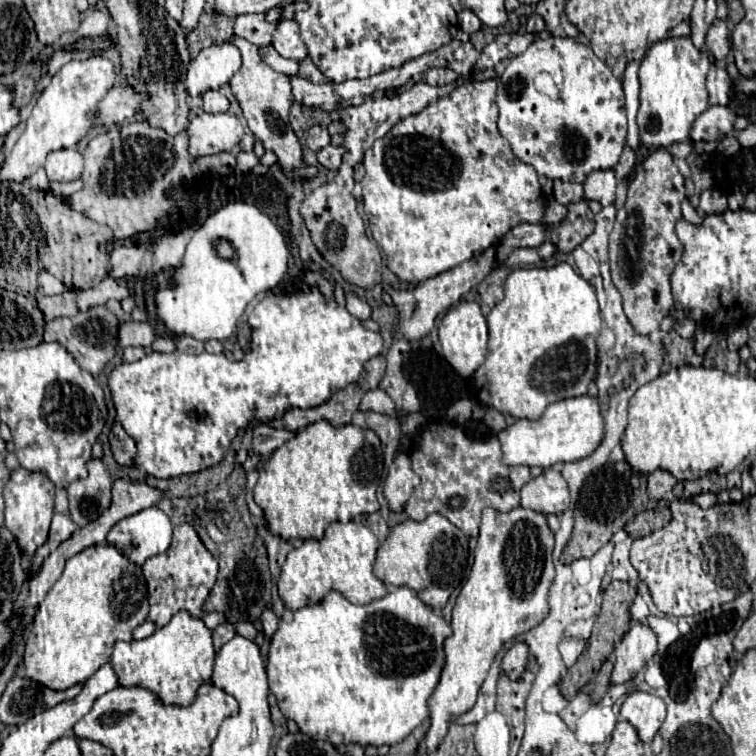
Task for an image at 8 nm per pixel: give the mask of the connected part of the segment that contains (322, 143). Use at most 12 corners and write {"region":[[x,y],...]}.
{"region":[[321,125],[311,127],[307,145],[319,151],[331,143],[331,135]]}

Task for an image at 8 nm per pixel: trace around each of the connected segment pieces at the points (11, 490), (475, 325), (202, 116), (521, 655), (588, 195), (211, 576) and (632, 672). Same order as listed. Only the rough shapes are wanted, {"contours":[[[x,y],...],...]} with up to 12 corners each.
{"contours":[[[19,467],[3,489],[23,553],[47,541],[55,485]],[[461,301],[439,323],[441,353],[461,377],[487,355],[487,321]],[[229,113],[189,121],[191,157],[231,151],[243,127]],[[515,643],[501,661],[509,679],[521,679],[529,647]],[[613,169],[593,171],[585,183],[585,199],[603,207],[615,200]],[[189,523],[143,563],[149,619],[193,617],[215,585],[217,563]],[[633,621],[615,647],[613,683],[625,683],[655,655],[657,637]]]}

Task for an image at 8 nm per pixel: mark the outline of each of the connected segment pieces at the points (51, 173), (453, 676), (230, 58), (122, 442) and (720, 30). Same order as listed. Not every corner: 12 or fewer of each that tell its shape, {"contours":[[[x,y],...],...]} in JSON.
{"contours":[[[77,149],[47,155],[51,181],[73,181],[83,173]],[[483,509],[429,699],[435,751],[501,645],[547,617],[543,513]],[[233,43],[205,47],[191,61],[193,97],[227,85],[241,67]],[[115,421],[109,447],[119,465],[133,465],[135,441]],[[715,19],[707,31],[705,47],[715,59],[729,53],[727,23]]]}

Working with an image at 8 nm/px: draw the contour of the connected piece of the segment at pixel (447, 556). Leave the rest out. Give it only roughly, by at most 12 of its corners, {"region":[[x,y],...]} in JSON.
{"region":[[447,517],[395,525],[375,577],[443,609],[469,537]]}

